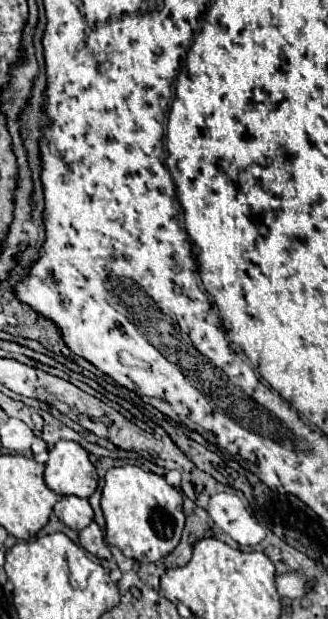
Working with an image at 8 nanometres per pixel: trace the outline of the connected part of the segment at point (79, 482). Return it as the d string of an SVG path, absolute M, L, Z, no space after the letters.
M59 440L45 462L45 484L59 496L89 498L97 488L97 470L89 454L69 440Z

